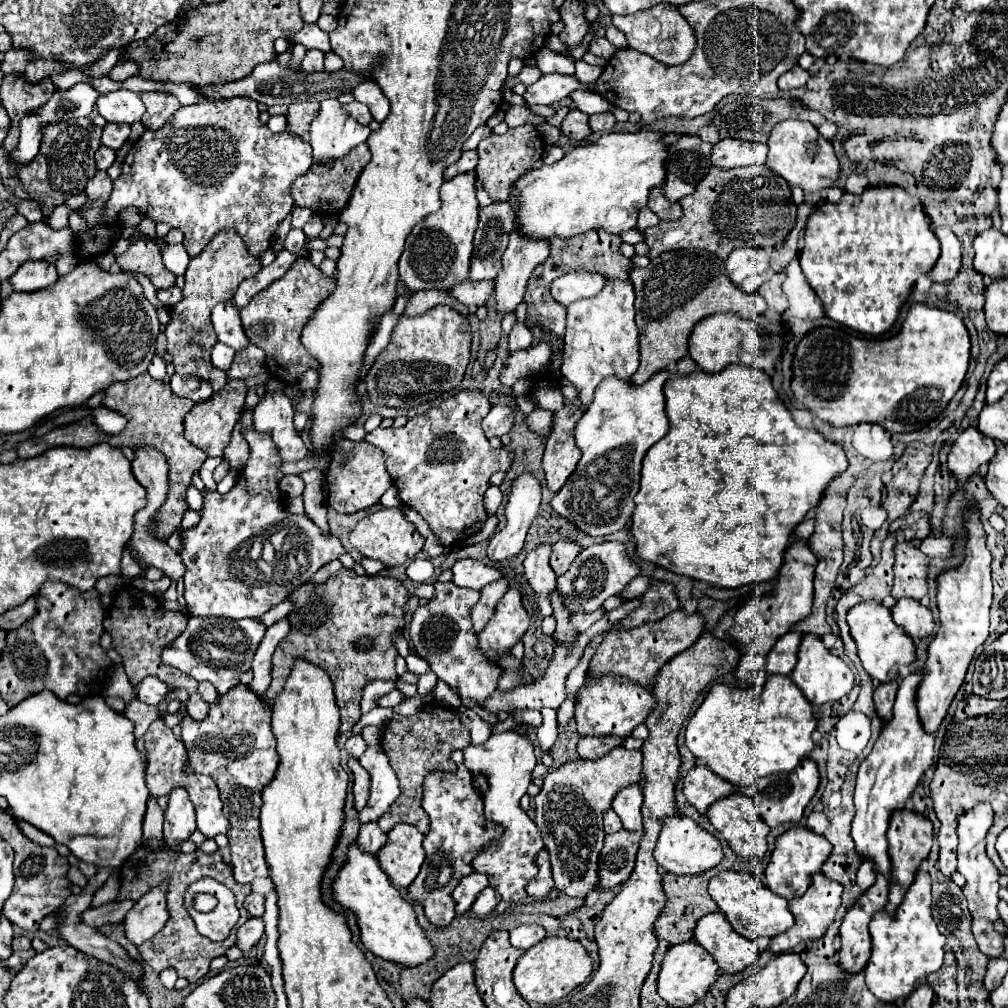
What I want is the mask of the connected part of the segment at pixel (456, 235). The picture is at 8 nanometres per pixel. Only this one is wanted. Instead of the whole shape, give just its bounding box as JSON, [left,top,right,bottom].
[400,172,478,290]

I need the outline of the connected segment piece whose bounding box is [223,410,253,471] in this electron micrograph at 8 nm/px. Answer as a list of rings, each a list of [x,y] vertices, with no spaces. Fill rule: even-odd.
[[[246,411],[241,419],[236,423],[232,438],[224,450],[223,458],[227,459],[230,463],[231,470],[241,471],[245,466],[250,449],[249,446],[241,434],[241,430],[244,427],[248,427],[252,424],[253,412]]]

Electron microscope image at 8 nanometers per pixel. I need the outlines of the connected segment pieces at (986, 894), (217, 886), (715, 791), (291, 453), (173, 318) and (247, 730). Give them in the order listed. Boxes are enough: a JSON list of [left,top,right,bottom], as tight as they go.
[[958,802,1004,958],[184,878,238,940],[684,766,736,814],[254,392,308,462],[166,232,260,380],[180,684,278,884]]

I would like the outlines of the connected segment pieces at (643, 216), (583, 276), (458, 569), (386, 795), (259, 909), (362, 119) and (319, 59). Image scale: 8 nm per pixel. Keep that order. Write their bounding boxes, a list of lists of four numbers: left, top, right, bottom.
[[638,208,660,230],[550,270,606,306],[452,558,502,590],[358,746,400,822],[244,894,264,916],[342,102,372,124],[300,50,324,72]]

